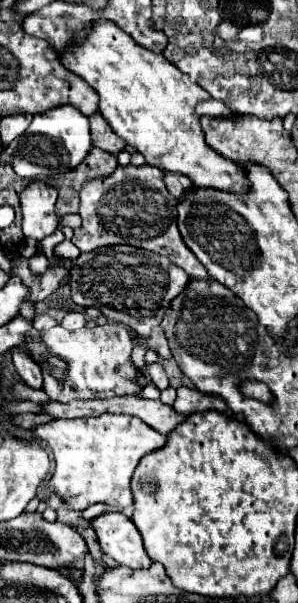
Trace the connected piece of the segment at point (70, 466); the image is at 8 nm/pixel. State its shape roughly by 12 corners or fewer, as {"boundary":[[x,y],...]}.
{"boundary":[[112,413],[32,427],[74,511],[132,505],[140,457],[166,443]]}

